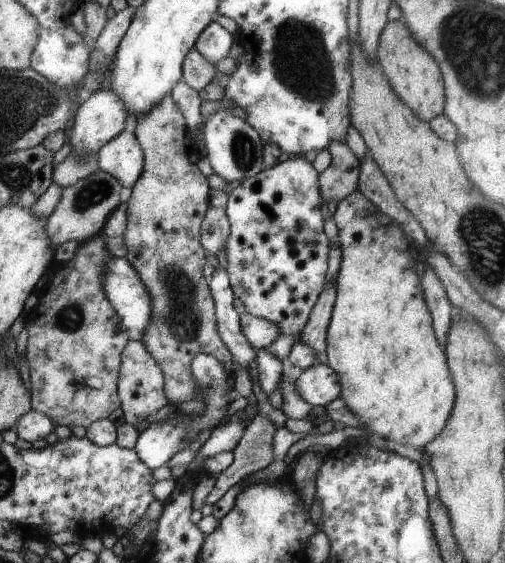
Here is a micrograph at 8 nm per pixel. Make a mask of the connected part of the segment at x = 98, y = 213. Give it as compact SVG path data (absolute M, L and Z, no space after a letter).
M101 170L82 178L73 186L62 188L56 208L45 219L45 231L47 238L51 238L51 248L55 250L67 240L75 240L80 244L101 234L107 217L119 206L121 188L123 186L119 180Z

